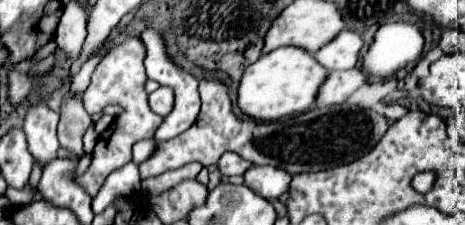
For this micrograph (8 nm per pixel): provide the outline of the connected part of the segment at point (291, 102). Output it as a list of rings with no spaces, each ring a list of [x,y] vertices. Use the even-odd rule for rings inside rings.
[[[279,47],[245,67],[237,87],[237,105],[255,121],[277,121],[293,113],[305,113],[309,107],[313,107],[317,87],[321,87],[321,79],[325,79],[325,75],[325,67],[317,65],[313,55],[307,51],[297,47]]]

